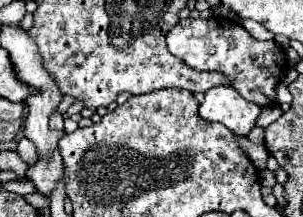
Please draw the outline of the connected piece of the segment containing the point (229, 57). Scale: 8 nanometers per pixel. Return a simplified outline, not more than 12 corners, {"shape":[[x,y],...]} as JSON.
{"shape":[[186,18],[168,48],[222,72],[242,98],[278,104],[284,48],[228,18]]}

